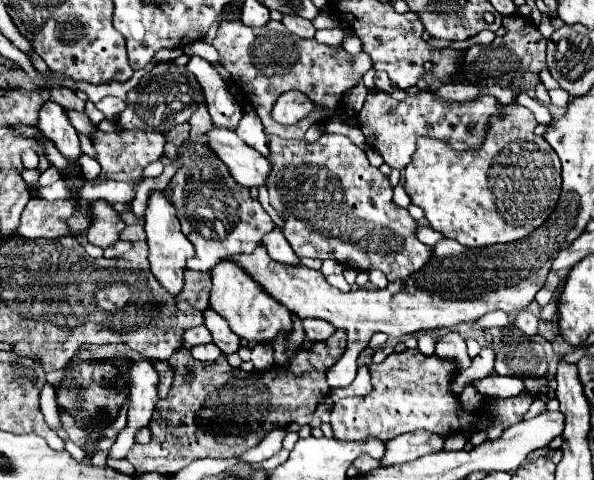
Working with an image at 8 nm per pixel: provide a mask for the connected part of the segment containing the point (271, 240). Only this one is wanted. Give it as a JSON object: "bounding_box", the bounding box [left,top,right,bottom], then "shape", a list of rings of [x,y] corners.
{"bounding_box":[262,229,300,265],"shape":[[[272,229],[262,241],[264,241],[266,249],[268,249],[268,255],[270,255],[274,261],[284,263],[284,265],[300,265],[298,255],[292,251],[290,243],[286,241],[286,237],[284,237],[278,229]]]}

